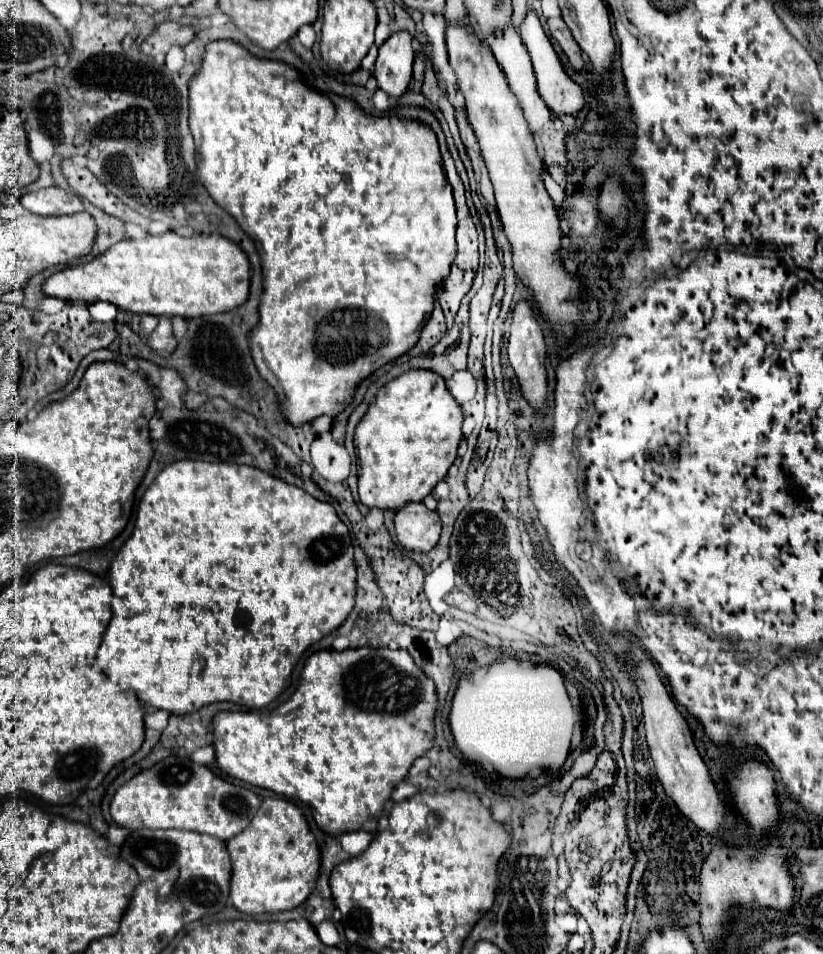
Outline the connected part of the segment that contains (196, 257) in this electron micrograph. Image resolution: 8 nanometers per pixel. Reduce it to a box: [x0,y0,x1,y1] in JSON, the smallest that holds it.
[43,231,249,317]

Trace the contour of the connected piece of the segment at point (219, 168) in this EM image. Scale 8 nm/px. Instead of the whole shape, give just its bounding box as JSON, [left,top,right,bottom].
[189,41,457,425]

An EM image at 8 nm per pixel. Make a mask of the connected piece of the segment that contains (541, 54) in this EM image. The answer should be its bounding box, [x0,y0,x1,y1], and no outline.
[521,11,583,113]

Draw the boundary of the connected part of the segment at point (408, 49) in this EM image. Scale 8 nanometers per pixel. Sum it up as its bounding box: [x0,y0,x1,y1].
[373,31,413,97]

